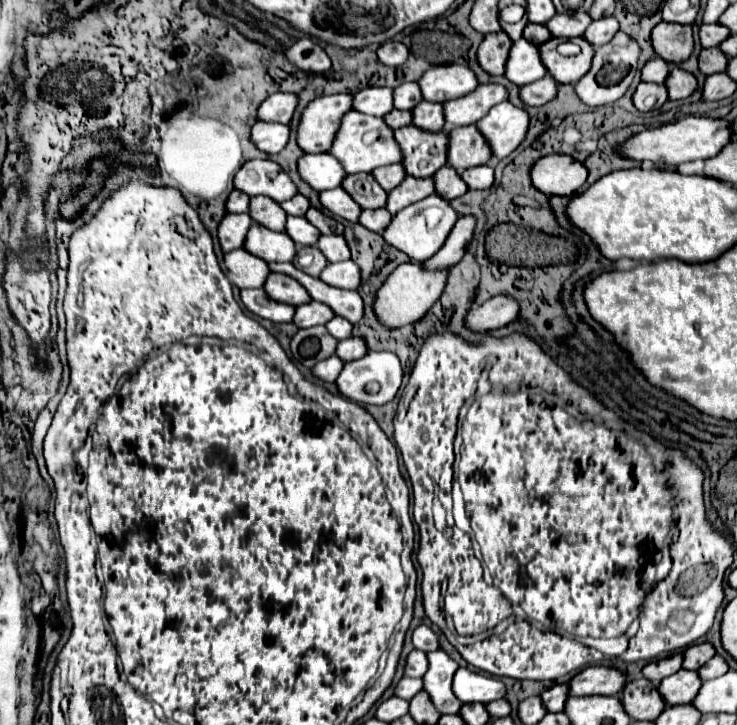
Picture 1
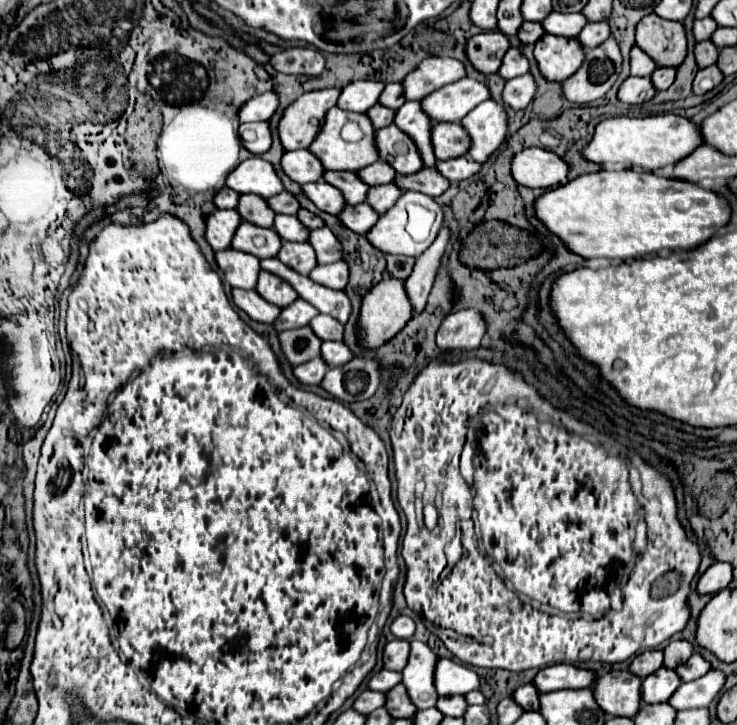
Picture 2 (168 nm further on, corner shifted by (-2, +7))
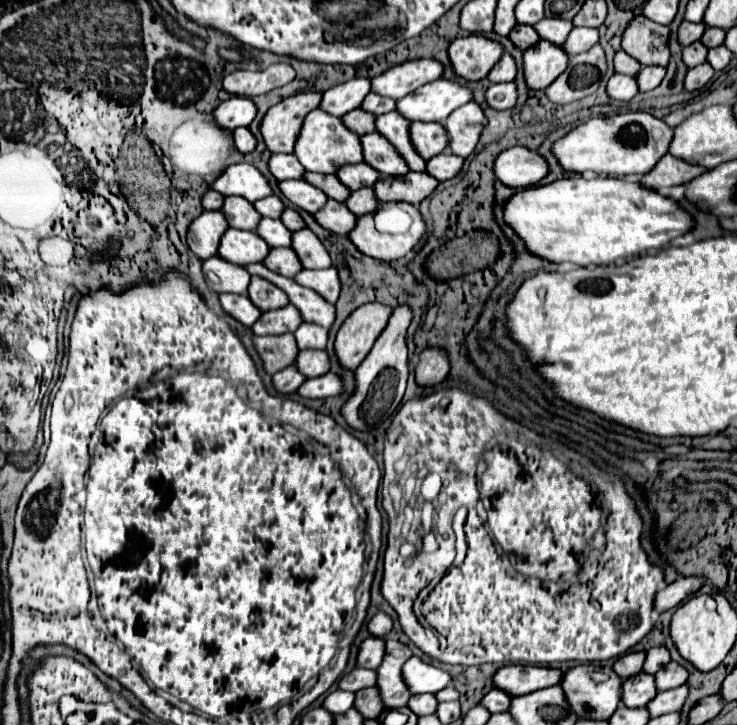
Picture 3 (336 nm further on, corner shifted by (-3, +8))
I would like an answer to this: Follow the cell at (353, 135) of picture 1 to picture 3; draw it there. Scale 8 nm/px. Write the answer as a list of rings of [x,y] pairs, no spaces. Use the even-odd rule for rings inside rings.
[[[319,108],[311,110],[301,124],[295,150],[293,154],[301,162],[301,166],[309,172],[321,172],[321,174],[335,174],[337,166],[343,164],[357,164],[363,160],[361,152],[361,142],[353,132],[349,132],[345,126],[341,126],[341,118],[329,116],[327,112],[321,112]]]

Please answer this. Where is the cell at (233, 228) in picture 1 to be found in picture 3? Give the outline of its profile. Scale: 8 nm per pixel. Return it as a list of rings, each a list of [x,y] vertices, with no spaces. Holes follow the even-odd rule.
[[[201,212],[189,226],[189,250],[201,260],[215,256],[225,230],[227,224],[221,212]],[[191,236],[197,236],[197,244],[191,240]]]

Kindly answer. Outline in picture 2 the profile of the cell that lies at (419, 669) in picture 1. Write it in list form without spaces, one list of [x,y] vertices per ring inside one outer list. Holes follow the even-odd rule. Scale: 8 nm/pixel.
[[[394,639],[384,649],[384,669],[402,671],[408,665],[410,657],[410,643],[404,639]]]

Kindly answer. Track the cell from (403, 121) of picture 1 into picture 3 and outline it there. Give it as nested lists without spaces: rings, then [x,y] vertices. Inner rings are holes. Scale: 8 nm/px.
[[[361,108],[353,110],[353,112],[347,112],[345,116],[341,116],[341,122],[351,130],[355,132],[357,136],[365,136],[365,134],[371,134],[375,128],[373,128],[373,120],[375,116],[369,114],[369,112],[363,112]]]

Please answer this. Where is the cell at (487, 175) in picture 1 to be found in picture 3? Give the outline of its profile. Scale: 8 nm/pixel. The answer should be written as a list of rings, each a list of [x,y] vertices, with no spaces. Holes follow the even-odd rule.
[[[441,152],[441,154],[433,156],[433,158],[427,162],[427,172],[429,172],[435,180],[443,182],[443,180],[453,178],[453,176],[461,170],[461,166],[463,166],[463,158],[453,156],[451,152]]]

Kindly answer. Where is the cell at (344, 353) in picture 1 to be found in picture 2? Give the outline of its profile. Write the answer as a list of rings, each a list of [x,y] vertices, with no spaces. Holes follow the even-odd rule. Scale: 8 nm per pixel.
[[[324,341],[322,343],[322,357],[328,361],[330,367],[344,365],[354,357],[352,349],[344,341]]]

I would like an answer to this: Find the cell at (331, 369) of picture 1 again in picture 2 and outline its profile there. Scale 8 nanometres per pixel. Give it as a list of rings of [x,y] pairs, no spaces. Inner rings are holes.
[[[316,357],[312,361],[306,361],[298,367],[294,367],[294,377],[306,385],[320,385],[328,369],[330,369],[328,363],[322,357]]]

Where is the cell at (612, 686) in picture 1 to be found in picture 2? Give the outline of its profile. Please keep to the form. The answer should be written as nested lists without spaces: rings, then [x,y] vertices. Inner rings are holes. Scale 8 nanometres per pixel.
[[[552,665],[542,669],[534,677],[534,685],[540,693],[560,691],[560,689],[588,689],[596,681],[598,673],[590,669],[582,669],[576,665]]]

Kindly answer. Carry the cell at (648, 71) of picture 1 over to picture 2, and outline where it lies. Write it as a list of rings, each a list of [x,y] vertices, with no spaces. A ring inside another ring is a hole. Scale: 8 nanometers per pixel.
[[[634,47],[630,51],[630,67],[632,67],[632,75],[640,75],[640,77],[650,77],[652,71],[658,67],[654,63],[652,57],[648,57],[640,47]]]

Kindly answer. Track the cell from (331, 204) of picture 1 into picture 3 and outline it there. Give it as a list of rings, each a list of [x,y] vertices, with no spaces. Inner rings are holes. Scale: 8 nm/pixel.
[[[283,180],[279,182],[279,190],[289,202],[293,202],[295,206],[309,214],[321,210],[321,206],[325,206],[327,202],[325,192],[321,192],[319,188],[311,186],[305,180]]]

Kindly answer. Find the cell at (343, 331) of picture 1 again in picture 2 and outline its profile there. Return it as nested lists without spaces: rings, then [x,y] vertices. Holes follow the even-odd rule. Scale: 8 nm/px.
[[[316,315],[310,321],[310,327],[314,329],[314,333],[322,341],[328,341],[328,339],[330,341],[342,341],[342,337],[344,337],[344,325],[330,315]]]

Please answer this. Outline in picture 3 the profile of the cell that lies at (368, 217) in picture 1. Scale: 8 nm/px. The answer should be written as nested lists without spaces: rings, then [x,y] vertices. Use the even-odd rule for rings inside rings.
[[[327,200],[321,212],[315,212],[313,218],[317,220],[319,226],[335,234],[347,234],[349,228],[353,228],[355,224],[355,216],[345,208],[343,202],[337,202],[337,200]]]

